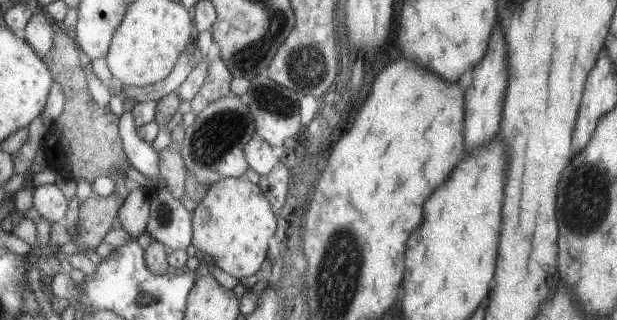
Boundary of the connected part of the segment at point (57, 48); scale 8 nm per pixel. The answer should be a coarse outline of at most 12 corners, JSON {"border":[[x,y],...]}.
{"border":[[72,32],[45,62],[64,87],[45,136],[49,167],[67,179],[112,176],[130,163],[120,118],[94,102]]}

